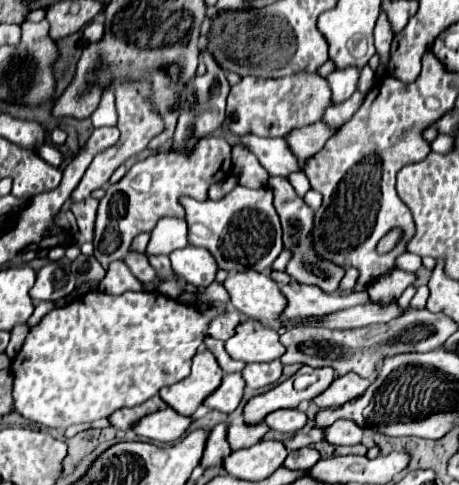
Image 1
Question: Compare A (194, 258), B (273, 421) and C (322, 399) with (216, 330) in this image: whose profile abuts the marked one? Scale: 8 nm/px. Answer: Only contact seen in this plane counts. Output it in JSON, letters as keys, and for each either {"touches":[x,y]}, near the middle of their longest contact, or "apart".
{"A":"apart","B":"apart","C":"apart"}

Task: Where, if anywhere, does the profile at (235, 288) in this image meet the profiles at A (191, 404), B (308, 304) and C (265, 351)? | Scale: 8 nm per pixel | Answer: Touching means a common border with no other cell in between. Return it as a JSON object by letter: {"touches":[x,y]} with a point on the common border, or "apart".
{"A":"apart","B":{"touches":[285,299]},"C":{"touches":[261,322]}}

